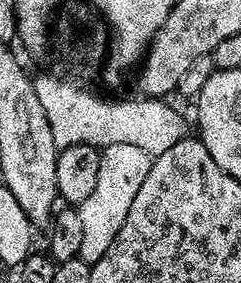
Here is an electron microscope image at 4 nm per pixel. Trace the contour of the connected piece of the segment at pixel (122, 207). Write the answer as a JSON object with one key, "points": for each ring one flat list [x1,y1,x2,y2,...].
{"points":[[119,143,107,147,101,154,101,166,99,167,99,187,95,187,95,195,87,199,80,207,84,224,83,249,80,260,94,266,117,241,117,236,123,227,129,224,131,207,135,203,135,197,147,183,147,175,151,175,154,158,147,155,140,147,131,147,127,143]]}

